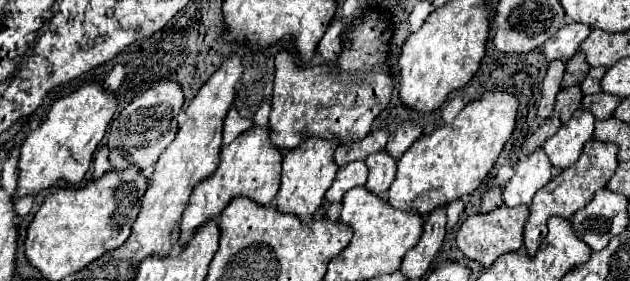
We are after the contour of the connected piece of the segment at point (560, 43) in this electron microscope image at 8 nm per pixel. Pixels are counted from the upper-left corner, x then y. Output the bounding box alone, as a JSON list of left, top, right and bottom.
[543,22,591,60]

